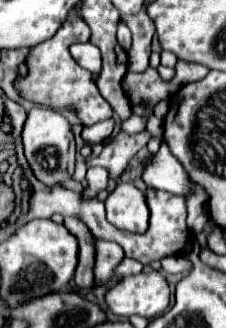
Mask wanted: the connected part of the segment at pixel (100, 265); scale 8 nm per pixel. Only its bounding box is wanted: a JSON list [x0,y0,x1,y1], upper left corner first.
[95,241,123,285]

